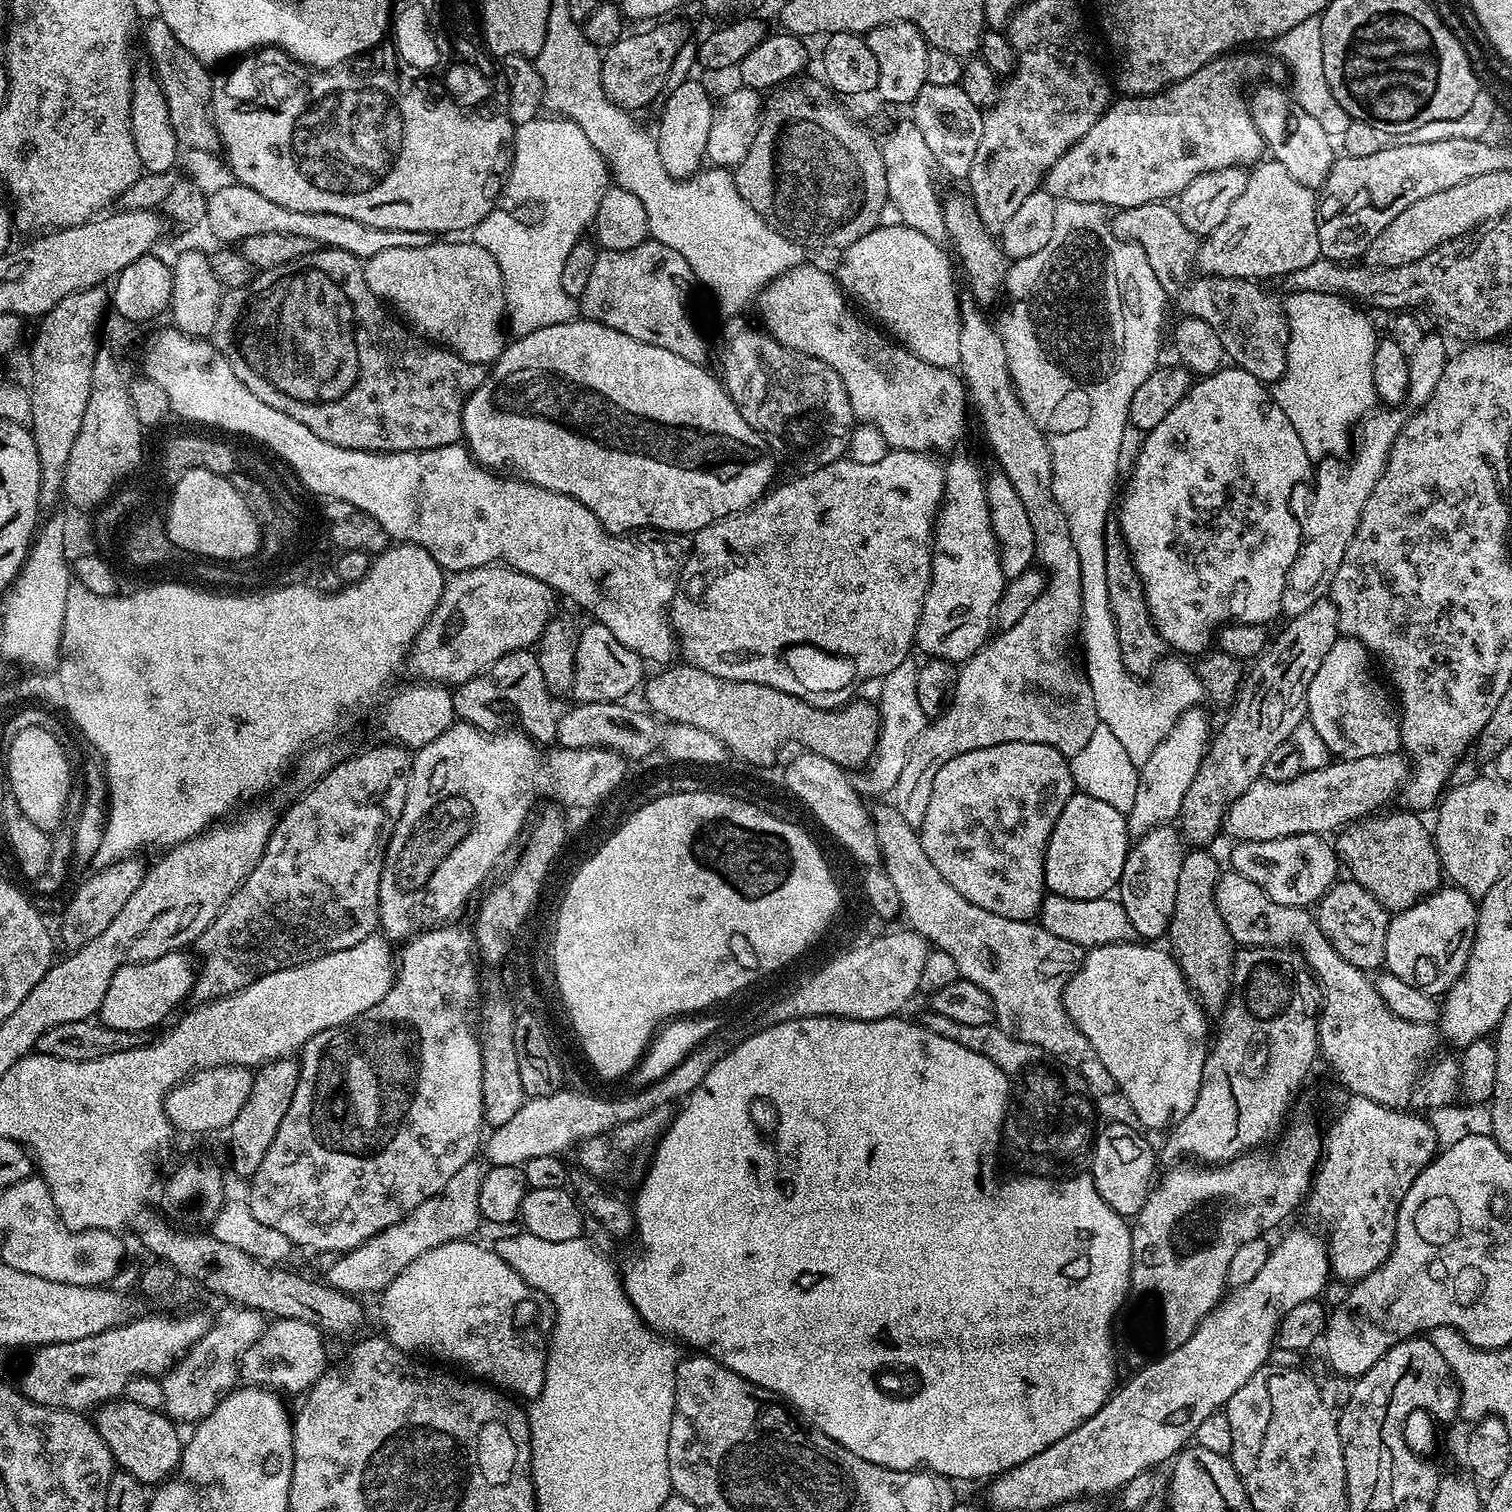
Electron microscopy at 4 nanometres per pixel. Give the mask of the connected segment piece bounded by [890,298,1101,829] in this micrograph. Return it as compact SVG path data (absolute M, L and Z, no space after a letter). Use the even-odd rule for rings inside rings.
M964 298L960 300L960 339L958 341L960 348L960 363L958 365L959 375L962 377L967 395L970 397L971 405L980 414L980 422L984 426L984 432L988 435L988 444L992 447L994 455L1000 459L999 467L1002 469L1005 476L1010 478L1010 482L1014 486L1014 490L1018 490L1018 498L1022 498L1022 506L1026 510L1027 516L1030 518L1030 526L1034 526L1034 546L1036 547L1036 560L1039 567L1046 570L1046 583L1042 594L1038 594L1038 598L1034 598L1034 606L1030 606L1030 610L1026 610L1026 614L1022 614L1022 618L1018 618L1018 622L1014 622L1014 626L1003 629L1000 636L993 635L984 647L980 648L969 660L963 661L958 668L958 682L954 690L954 698L944 709L942 715L935 717L931 722L928 722L925 728L917 736L917 740L909 746L908 757L906 764L902 768L902 774L899 774L897 784L893 786L890 793L890 802L898 810L898 814L902 814L902 818L906 818L906 822L910 822L910 826L914 829L919 829L922 818L926 816L926 806L930 802L930 790L934 790L934 774L938 774L938 770L942 770L942 766L946 766L946 762L950 762L950 758L958 758L958 754L966 754L970 750L982 750L982 746L998 746L1002 742L1042 742L1046 746L1054 746L1054 750L1061 752L1063 756L1072 757L1078 754L1082 746L1085 746L1090 737L1093 736L1093 731L1101 722L1096 713L1094 706L1094 694L1088 685L1088 677L1083 671L1078 670L1068 661L1068 656L1064 653L1064 647L1068 644L1068 639L1077 635L1080 626L1080 615L1082 614L1082 574L1078 566L1078 550L1074 550L1074 542L1070 538L1070 526L1066 522L1065 514L1059 509L1058 502L1055 501L1054 490L1052 489L1052 470L1051 470L1051 450L1047 446L1046 438L1039 432L1034 422L1030 420L1030 415L1026 414L1023 409L1023 404L1017 396L1016 390L1013 387L1013 380L1008 373L1008 364L1006 356L1006 348L1003 345L1003 340L1000 337L997 325L992 324L987 320L985 309L976 305L975 300Z

